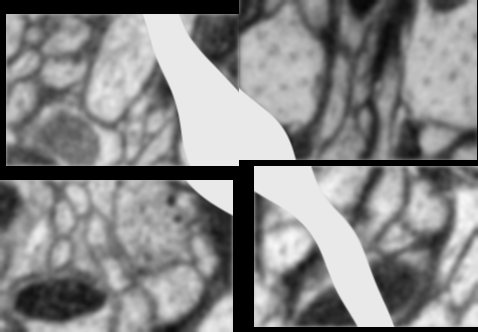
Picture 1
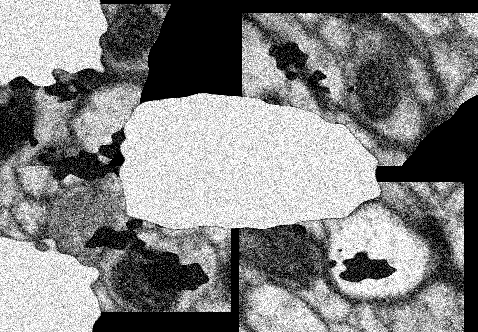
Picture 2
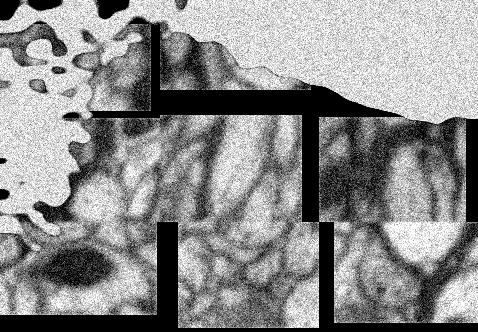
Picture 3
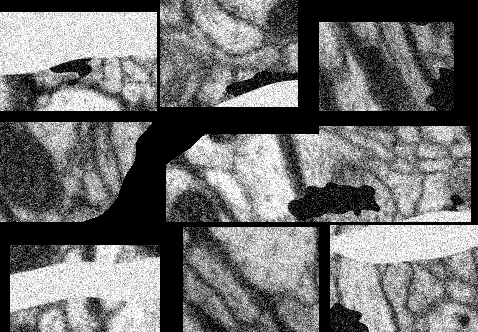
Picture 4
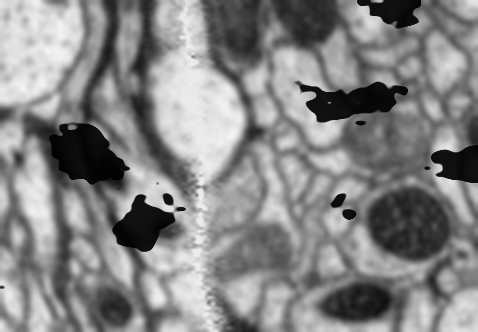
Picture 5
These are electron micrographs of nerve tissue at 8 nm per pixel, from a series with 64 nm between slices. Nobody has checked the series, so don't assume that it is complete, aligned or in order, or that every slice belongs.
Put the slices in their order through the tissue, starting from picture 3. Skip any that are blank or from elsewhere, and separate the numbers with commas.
3, 5, 2, 4, 1

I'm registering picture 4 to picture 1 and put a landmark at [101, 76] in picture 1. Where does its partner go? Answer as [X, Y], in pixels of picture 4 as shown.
[375, 290]

